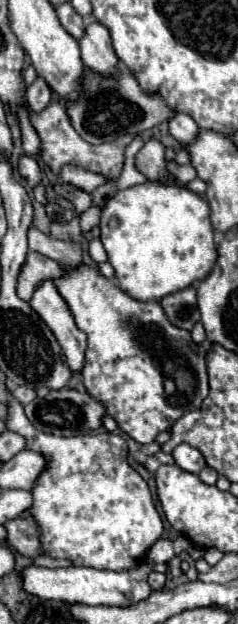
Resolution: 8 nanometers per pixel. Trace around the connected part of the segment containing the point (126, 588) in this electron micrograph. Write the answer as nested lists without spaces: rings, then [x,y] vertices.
[[[139,564],[127,572],[107,572],[107,570],[93,570],[93,568],[41,568],[41,566],[27,566],[21,572],[21,582],[27,594],[47,598],[47,600],[61,600],[61,602],[81,602],[81,604],[103,604],[103,606],[129,606],[133,602],[141,602],[151,594],[147,584],[147,576],[151,572],[149,564]]]

